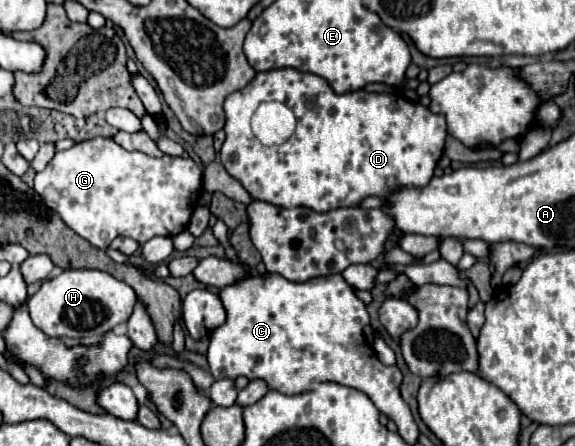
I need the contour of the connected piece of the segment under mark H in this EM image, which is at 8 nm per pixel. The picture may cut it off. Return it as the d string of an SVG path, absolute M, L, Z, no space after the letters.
M67 269L53 279L43 281L39 291L27 301L27 309L35 327L45 335L89 339L125 323L131 317L135 303L135 291L113 275L97 269Z

